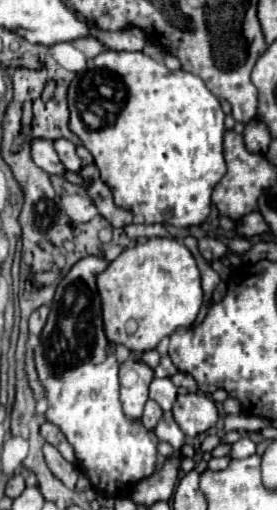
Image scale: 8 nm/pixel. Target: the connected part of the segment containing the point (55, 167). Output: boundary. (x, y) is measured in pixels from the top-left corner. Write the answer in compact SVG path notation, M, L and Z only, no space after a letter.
M33 138L31 140L31 156L33 162L43 168L47 174L57 174L61 176L65 172L57 152L53 150L53 142L51 140L43 140L43 138Z

